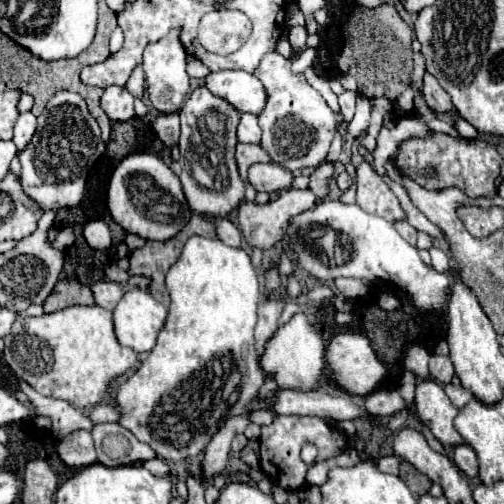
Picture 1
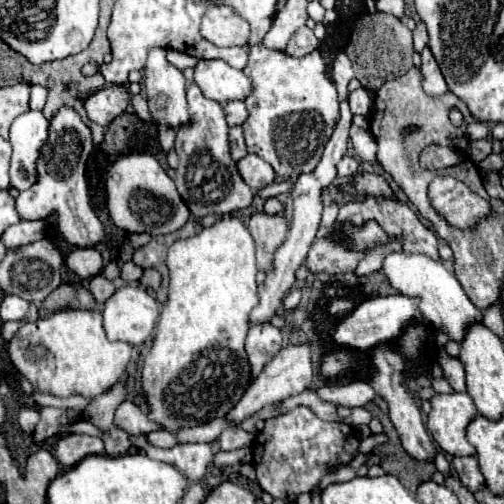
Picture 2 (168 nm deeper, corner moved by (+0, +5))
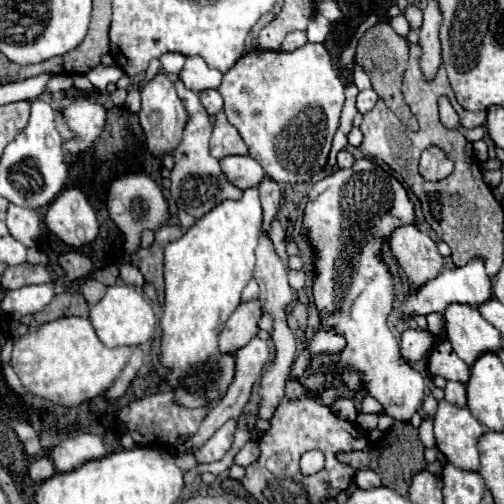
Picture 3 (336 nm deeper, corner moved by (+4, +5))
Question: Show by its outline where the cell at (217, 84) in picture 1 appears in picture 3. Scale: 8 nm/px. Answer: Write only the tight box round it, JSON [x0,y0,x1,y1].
[180,57,222,91]

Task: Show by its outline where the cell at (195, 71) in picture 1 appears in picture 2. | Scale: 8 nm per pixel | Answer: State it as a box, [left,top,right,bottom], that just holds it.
[168,51,198,71]

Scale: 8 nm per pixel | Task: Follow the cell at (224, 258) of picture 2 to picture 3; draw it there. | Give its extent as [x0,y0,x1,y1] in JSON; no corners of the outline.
[162,189,262,407]

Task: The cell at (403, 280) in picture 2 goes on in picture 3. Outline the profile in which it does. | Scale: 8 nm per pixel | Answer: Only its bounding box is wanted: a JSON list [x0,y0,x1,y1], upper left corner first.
[444,303,502,367]

